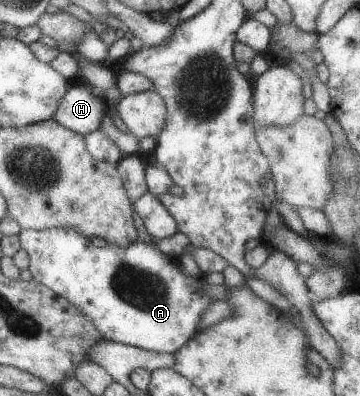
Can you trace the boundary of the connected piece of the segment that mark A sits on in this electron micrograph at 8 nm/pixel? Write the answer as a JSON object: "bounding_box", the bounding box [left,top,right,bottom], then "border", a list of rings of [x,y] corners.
{"bounding_box":[18,227,213,353],"border":[[[72,227],[21,230],[18,235],[20,248],[29,256],[27,269],[32,278],[74,305],[77,311],[93,322],[105,340],[154,352],[175,353],[199,332],[200,319],[213,302],[201,291],[204,284],[202,276],[193,278],[185,275],[178,259],[164,254],[153,243],[135,241],[126,246],[109,243],[96,246],[90,238],[82,236]]]}

